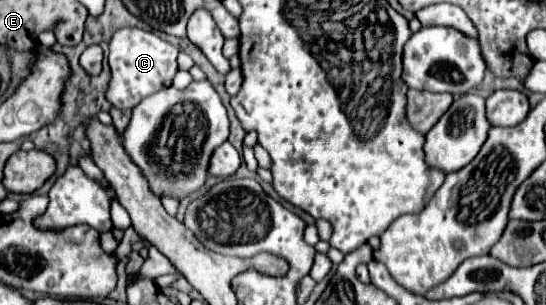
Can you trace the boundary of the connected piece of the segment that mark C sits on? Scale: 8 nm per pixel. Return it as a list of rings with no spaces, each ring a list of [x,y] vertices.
[[[122,27],[114,31],[110,39],[110,55],[108,55],[112,79],[106,91],[106,99],[118,109],[132,109],[144,97],[170,87],[172,77],[178,71],[176,57],[178,57],[178,47],[158,37],[156,33],[138,27]]]

